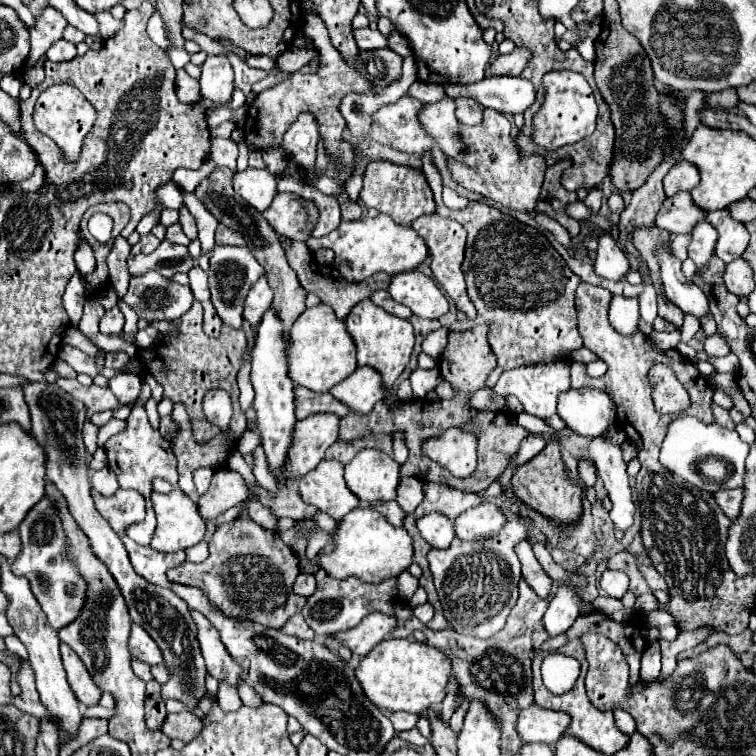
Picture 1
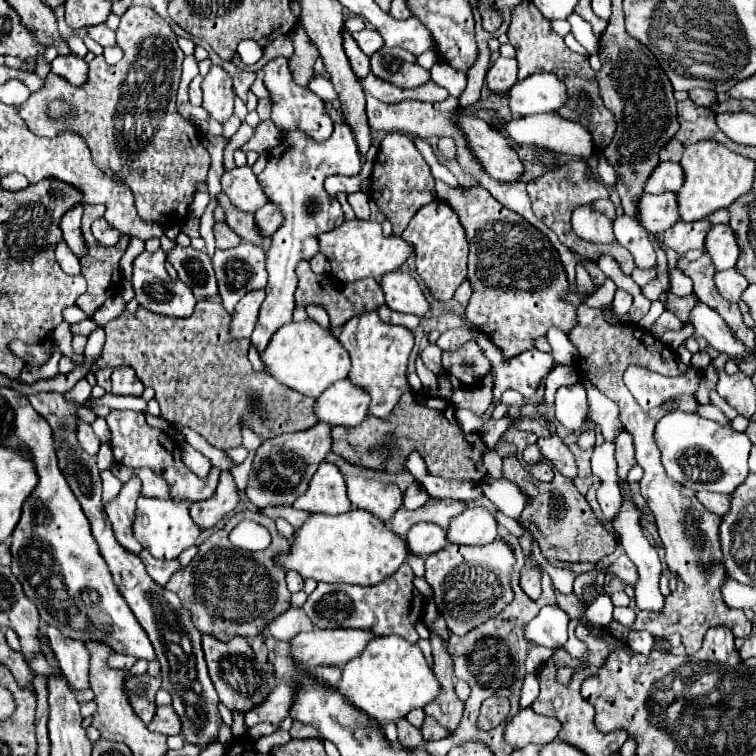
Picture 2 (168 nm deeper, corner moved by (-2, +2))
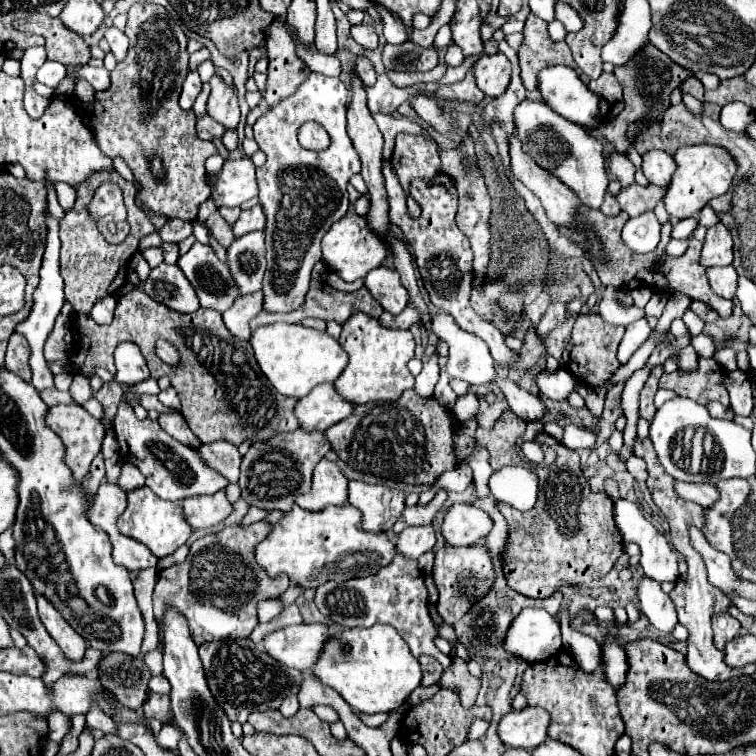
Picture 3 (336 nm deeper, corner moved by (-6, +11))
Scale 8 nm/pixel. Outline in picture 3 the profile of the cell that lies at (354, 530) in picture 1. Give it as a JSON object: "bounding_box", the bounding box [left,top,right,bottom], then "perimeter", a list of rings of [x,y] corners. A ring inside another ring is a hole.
{"bounding_box":[255,505,395,589],"perimeter":[[[293,505],[255,547],[255,561],[269,577],[287,575],[301,589],[317,589],[327,581],[345,581],[377,573],[395,557],[395,545],[387,533],[367,533],[361,529],[359,511],[353,505],[305,511]]]}

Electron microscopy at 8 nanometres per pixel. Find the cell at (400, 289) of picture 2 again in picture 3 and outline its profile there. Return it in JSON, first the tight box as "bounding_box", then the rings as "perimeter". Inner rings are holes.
{"bounding_box":[365,263,409,315],"perimeter":[[[387,263],[367,273],[365,287],[391,315],[399,315],[409,305],[409,293],[401,285],[399,273]]]}

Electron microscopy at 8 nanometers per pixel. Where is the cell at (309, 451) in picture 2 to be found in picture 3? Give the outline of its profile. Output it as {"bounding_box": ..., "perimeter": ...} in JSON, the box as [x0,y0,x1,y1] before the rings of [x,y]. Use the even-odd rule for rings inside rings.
{"bounding_box":[241,431,331,511],"perimeter":[[[293,431],[293,433],[279,433],[271,437],[271,441],[255,443],[249,447],[247,455],[241,463],[241,497],[251,505],[265,511],[287,511],[293,507],[295,497],[303,495],[311,487],[311,477],[315,465],[325,457],[331,445],[325,441],[325,435],[315,431]]]}

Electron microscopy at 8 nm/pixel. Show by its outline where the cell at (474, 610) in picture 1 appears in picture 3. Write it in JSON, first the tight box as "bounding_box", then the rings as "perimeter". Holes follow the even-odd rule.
{"bounding_box":[433,545,495,625],"perimeter":[[[445,545],[435,553],[435,565],[433,565],[433,579],[439,589],[439,601],[437,601],[437,613],[443,617],[445,623],[453,625],[467,613],[467,609],[491,589],[491,583],[495,583],[495,573],[491,559],[487,555],[487,549],[483,545],[473,547],[451,547]]]}

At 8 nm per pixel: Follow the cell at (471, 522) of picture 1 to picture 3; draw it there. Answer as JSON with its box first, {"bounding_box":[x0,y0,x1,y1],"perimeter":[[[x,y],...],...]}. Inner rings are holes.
{"bounding_box":[441,503,491,547],"perimeter":[[[455,503],[445,511],[441,535],[453,547],[477,545],[491,531],[491,517],[469,503]]]}

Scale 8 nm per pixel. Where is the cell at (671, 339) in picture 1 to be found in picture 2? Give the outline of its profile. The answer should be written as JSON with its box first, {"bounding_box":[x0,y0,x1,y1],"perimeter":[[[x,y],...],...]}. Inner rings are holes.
{"bounding_box":[687,300,745,356],"perimeter":[[[699,300],[695,302],[693,310],[689,312],[687,324],[693,326],[695,334],[703,336],[719,352],[727,352],[729,356],[745,352],[745,346],[741,344],[741,340],[735,338],[735,334],[725,324],[725,320],[719,318],[719,314],[715,310],[711,310],[709,306],[705,306]]]}

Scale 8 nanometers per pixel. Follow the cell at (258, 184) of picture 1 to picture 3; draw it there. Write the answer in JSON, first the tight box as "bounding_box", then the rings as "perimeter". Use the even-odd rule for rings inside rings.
{"bounding_box":[213,159,257,209],"perimeter":[[[227,159],[217,175],[213,201],[217,209],[221,207],[239,207],[241,203],[257,197],[257,179],[255,165],[251,159]]]}

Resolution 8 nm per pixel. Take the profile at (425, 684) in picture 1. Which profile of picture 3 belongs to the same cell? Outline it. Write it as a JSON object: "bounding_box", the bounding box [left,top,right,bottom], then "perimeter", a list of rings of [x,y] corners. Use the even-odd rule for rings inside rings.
{"bounding_box":[311,623,421,713],"perimeter":[[[377,623],[369,629],[353,627],[331,633],[311,673],[323,685],[335,689],[353,711],[361,713],[389,713],[397,709],[421,683],[419,661],[411,655],[399,633],[395,633],[391,625],[383,623]]]}

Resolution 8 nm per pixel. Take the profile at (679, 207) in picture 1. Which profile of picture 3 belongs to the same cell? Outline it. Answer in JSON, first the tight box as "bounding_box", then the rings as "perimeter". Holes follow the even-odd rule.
{"bounding_box":[615,183,663,217],"perimeter":[[[637,183],[621,189],[615,195],[621,211],[625,211],[629,217],[637,217],[639,213],[653,209],[657,201],[663,199],[663,189],[659,189],[657,185],[649,185],[649,187],[641,187]]]}

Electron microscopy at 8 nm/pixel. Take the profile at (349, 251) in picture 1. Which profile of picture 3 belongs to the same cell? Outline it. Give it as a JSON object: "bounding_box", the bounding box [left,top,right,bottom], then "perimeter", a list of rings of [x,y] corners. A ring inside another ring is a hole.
{"bounding_box":[321,211,389,281],"perimeter":[[[347,211],[345,217],[327,231],[321,245],[323,245],[323,263],[329,267],[329,271],[337,273],[343,281],[363,279],[371,269],[379,267],[389,253],[387,243],[367,227],[365,217],[359,217],[353,211]]]}

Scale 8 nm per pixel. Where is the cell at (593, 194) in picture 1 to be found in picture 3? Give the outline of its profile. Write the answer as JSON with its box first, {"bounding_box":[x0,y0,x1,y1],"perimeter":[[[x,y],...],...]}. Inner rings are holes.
{"bounding_box":[601,193,619,217],"perimeter":[[[605,193],[605,201],[601,205],[601,213],[605,213],[607,217],[617,217],[619,215],[619,203],[615,201],[615,197],[611,193]]]}

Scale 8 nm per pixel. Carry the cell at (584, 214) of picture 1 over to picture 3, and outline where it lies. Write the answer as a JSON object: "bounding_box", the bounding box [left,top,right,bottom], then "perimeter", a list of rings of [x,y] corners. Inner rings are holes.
{"bounding_box":[513,99,609,209],"perimeter":[[[523,99],[515,111],[513,111],[513,123],[515,133],[519,141],[523,143],[523,151],[545,171],[553,173],[557,179],[561,179],[567,187],[571,187],[583,205],[597,209],[603,203],[603,195],[609,185],[609,177],[605,171],[607,165],[607,151],[601,139],[587,133],[581,125],[575,125],[559,113],[555,113],[549,105],[543,101]]]}

